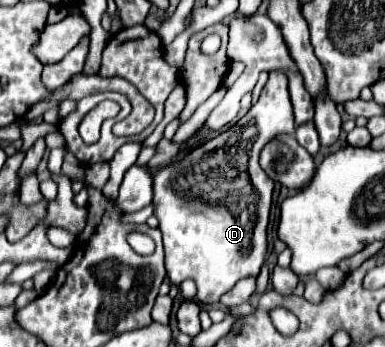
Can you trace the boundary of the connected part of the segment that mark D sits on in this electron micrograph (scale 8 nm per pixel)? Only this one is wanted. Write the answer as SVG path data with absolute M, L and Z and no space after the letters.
M273 71L269 73L259 101L229 131L195 147L183 159L171 163L169 167L153 173L153 203L155 217L159 219L159 229L163 233L167 277L173 285L181 285L185 279L193 279L197 283L199 303L217 303L219 297L233 289L237 281L245 277L257 277L265 263L271 193L275 183L259 167L257 159L263 145L281 133L295 133L295 123L287 89L287 75L281 71Z

